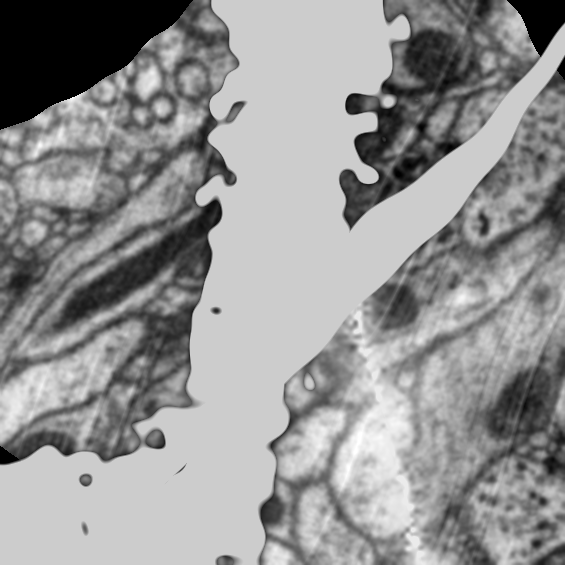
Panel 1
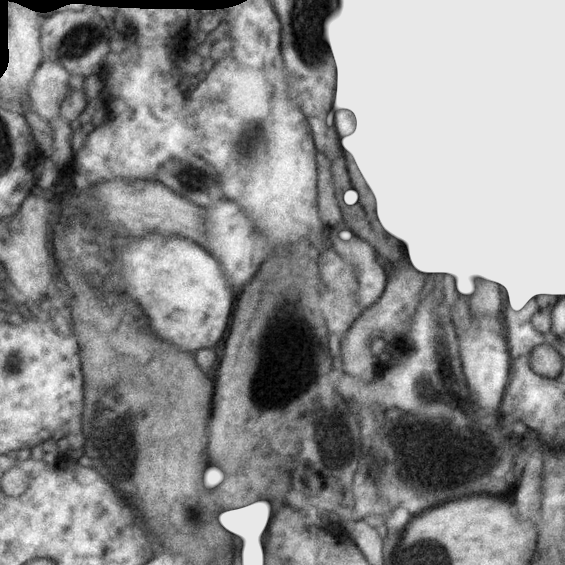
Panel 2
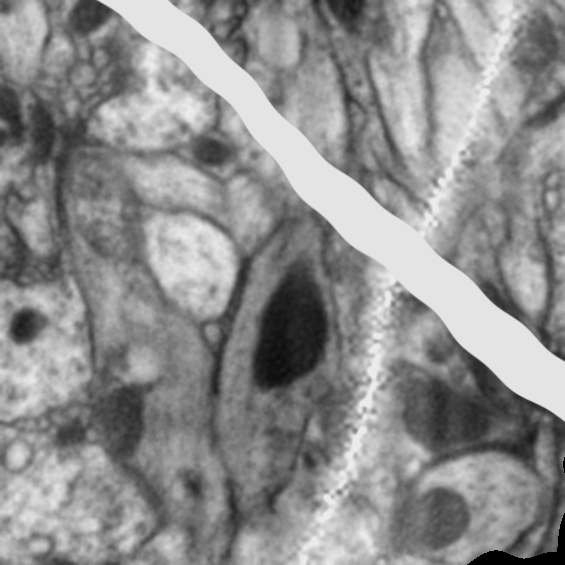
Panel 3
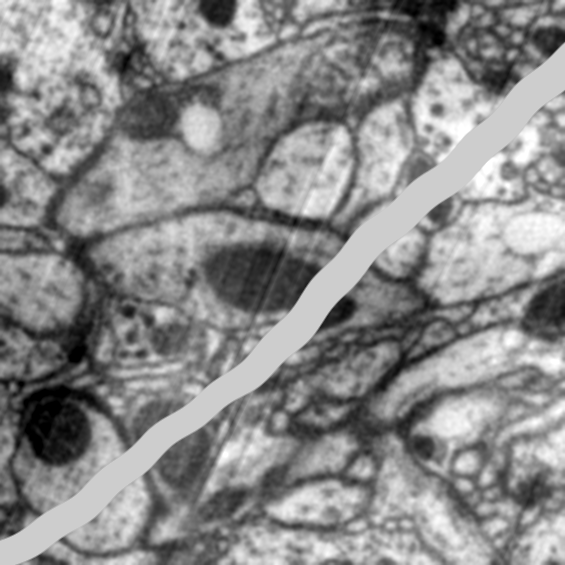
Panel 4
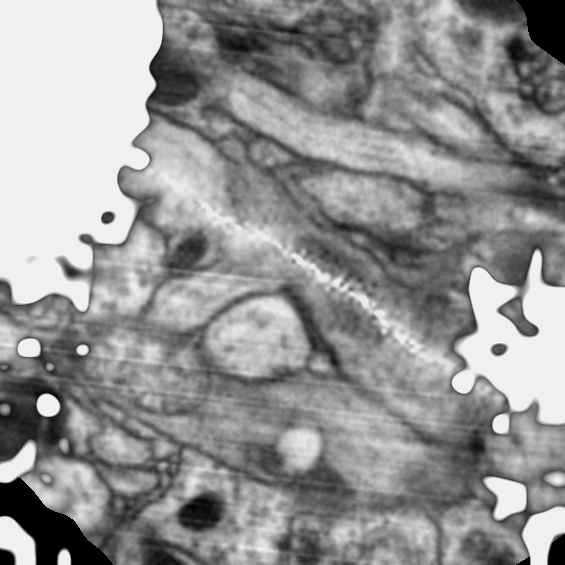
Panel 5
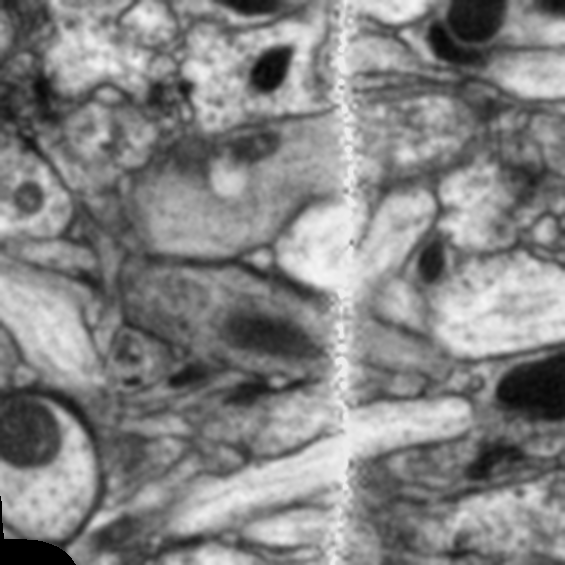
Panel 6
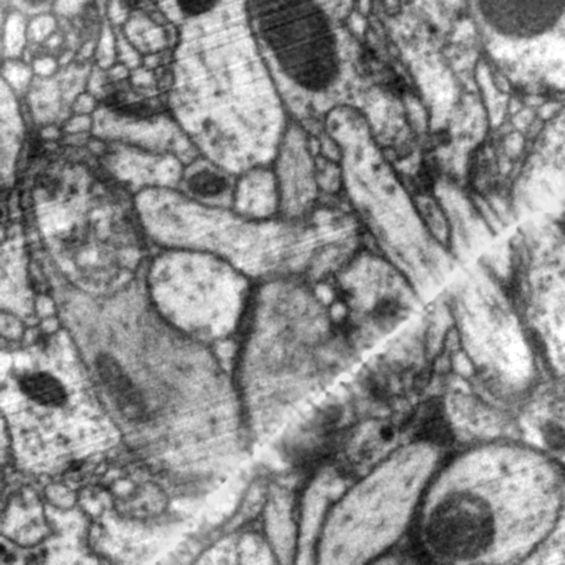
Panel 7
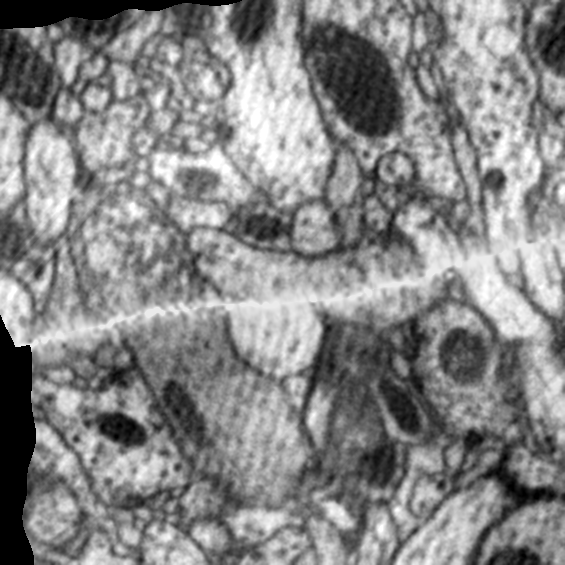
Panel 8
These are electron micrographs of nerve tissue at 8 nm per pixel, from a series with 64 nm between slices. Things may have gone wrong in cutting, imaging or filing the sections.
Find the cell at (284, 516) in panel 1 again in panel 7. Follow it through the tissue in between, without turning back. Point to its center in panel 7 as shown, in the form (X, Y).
(201, 181)

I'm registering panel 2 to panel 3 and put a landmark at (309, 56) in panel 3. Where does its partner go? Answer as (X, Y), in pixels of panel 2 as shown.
(277, 106)

